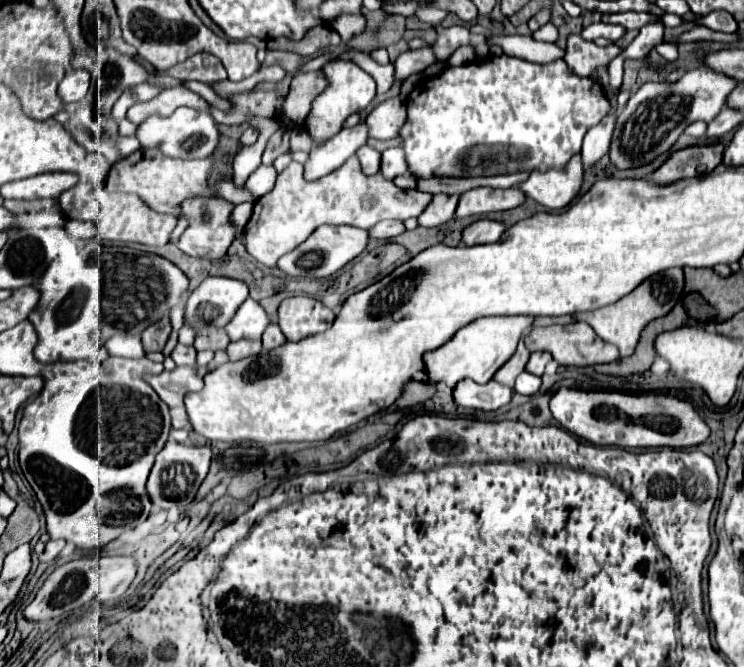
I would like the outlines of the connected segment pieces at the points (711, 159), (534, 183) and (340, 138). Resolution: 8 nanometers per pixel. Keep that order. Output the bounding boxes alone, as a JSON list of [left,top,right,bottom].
[[651,145,723,185],[519,155,583,209],[305,121,369,179]]

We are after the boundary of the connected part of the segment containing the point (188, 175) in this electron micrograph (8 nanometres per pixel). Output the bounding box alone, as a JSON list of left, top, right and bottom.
[107,149,211,213]

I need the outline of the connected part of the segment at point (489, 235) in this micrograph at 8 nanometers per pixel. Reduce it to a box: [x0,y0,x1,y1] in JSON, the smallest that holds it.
[463,219,505,245]

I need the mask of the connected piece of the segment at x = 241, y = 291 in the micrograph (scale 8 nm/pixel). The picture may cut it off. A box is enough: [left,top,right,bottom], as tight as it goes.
[185,277,249,329]

